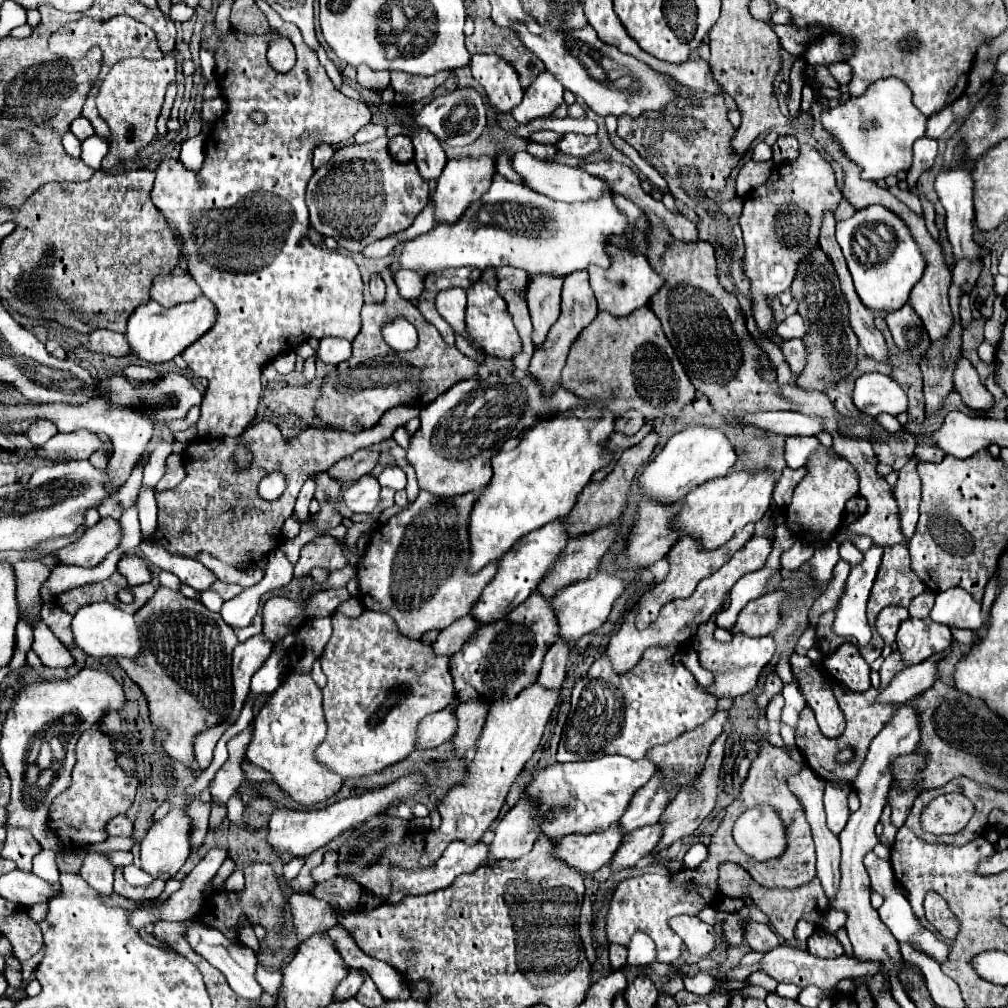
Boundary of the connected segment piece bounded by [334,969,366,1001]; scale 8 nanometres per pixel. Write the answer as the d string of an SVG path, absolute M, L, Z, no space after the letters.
M350 969L348 977L344 981L340 981L340 985L334 991L334 1001L346 1001L350 997L354 997L358 993L358 989L362 987L364 981L364 973L362 969Z

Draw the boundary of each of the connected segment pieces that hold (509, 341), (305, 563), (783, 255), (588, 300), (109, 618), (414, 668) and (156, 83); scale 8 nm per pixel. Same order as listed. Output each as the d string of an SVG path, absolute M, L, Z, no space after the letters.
M484 269L482 277L468 287L468 307L466 307L466 327L468 333L474 337L474 341L486 351L486 355L510 359L522 349L520 337L516 333L516 327L512 323L512 317L506 309L504 299L496 291L496 277L494 269Z
M320 535L302 547L300 559L294 567L294 577L302 579L310 575L314 567L324 567L328 571L334 571L334 569L342 569L344 565L346 565L346 557L338 541L330 535Z
M800 145L800 157L794 163L784 163L774 167L770 179L758 187L758 195L750 193L744 199L744 209L740 215L740 229L744 235L744 275L750 281L750 297L752 297L752 317L756 321L758 333L770 341L770 329L774 327L774 313L768 305L770 299L778 297L782 291L786 291L796 275L798 263L804 259L804 253L812 245L818 245L820 235L820 219L828 209L836 209L842 195L834 179L832 165L812 147L812 145Z
M580 271L580 273L570 273L568 277L564 277L564 289L562 289L562 315L556 321L556 325L550 329L546 343L534 351L534 357L530 359L530 367L528 367L528 375L532 375L538 385L544 389L544 395L552 395L554 389L558 387L560 381L560 371L566 363L570 345L574 343L574 339L578 337L578 333L596 317L598 307L596 307L596 297L592 293L592 287L588 283L588 271Z
M90 603L80 607L72 617L74 643L90 657L136 657L140 653L140 633L130 613L112 603Z
M334 611L332 627L334 633L320 657L322 671L328 677L328 685L322 689L328 733L314 751L314 757L342 779L356 779L378 773L408 757L414 751L416 725L426 715L436 713L454 701L454 683L448 669L448 657L436 657L430 645L400 637L386 613L364 611L360 617L352 619Z
M170 51L158 61L124 59L110 69L110 73L102 81L102 87L100 87L98 97L96 97L100 117L112 129L110 151L102 161L104 171L112 171L120 161L136 157L138 151L146 149L154 141L156 119L160 115L160 107L162 107L162 101L164 101L166 87L174 81L176 65L178 65L176 53Z

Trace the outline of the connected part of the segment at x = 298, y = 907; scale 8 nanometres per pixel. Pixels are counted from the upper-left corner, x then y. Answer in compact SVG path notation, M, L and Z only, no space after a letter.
M292 893L288 905L294 917L294 933L298 943L306 941L314 933L322 933L324 929L328 931L336 925L336 913L326 901L316 899L314 895Z

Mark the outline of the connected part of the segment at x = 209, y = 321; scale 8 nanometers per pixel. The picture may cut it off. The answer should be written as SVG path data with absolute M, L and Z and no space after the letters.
M198 295L194 301L180 303L176 307L164 309L156 305L154 301L148 301L146 305L140 305L128 321L126 339L132 347L132 351L146 363L164 363L180 355L188 345L192 345L196 339L200 339L212 325L216 323L216 305L204 295Z

